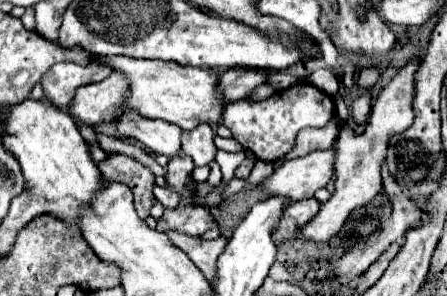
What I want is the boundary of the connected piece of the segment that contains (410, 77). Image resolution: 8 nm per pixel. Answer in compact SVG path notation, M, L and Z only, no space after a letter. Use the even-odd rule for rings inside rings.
M418 60L408 62L392 80L390 84L380 92L374 108L370 122L366 126L364 134L355 134L348 124L349 110L342 98L339 96L335 100L336 113L341 121L340 136L336 140L336 190L332 198L322 204L320 212L308 226L300 230L300 238L314 240L314 242L326 242L332 236L340 232L344 226L348 214L354 208L360 208L368 204L380 190L382 190L382 176L380 176L380 166L386 160L386 146L390 136L404 132L412 122L414 122L414 112L412 112L412 94L414 94L414 70L418 68Z

